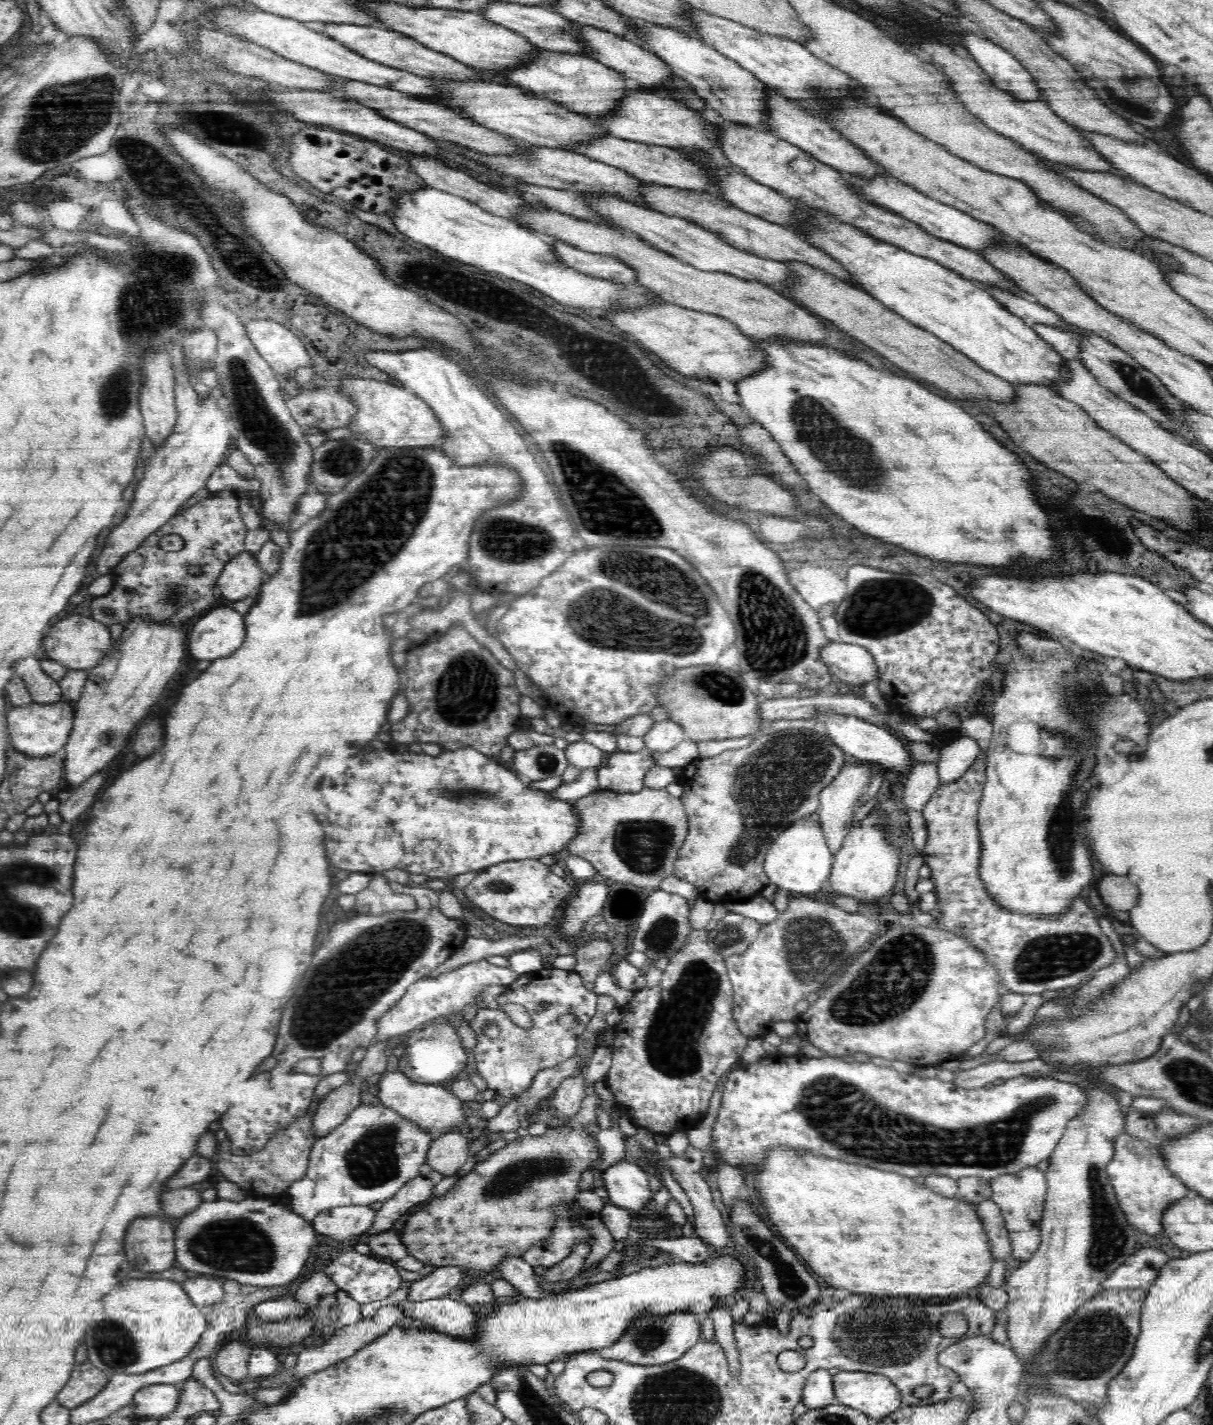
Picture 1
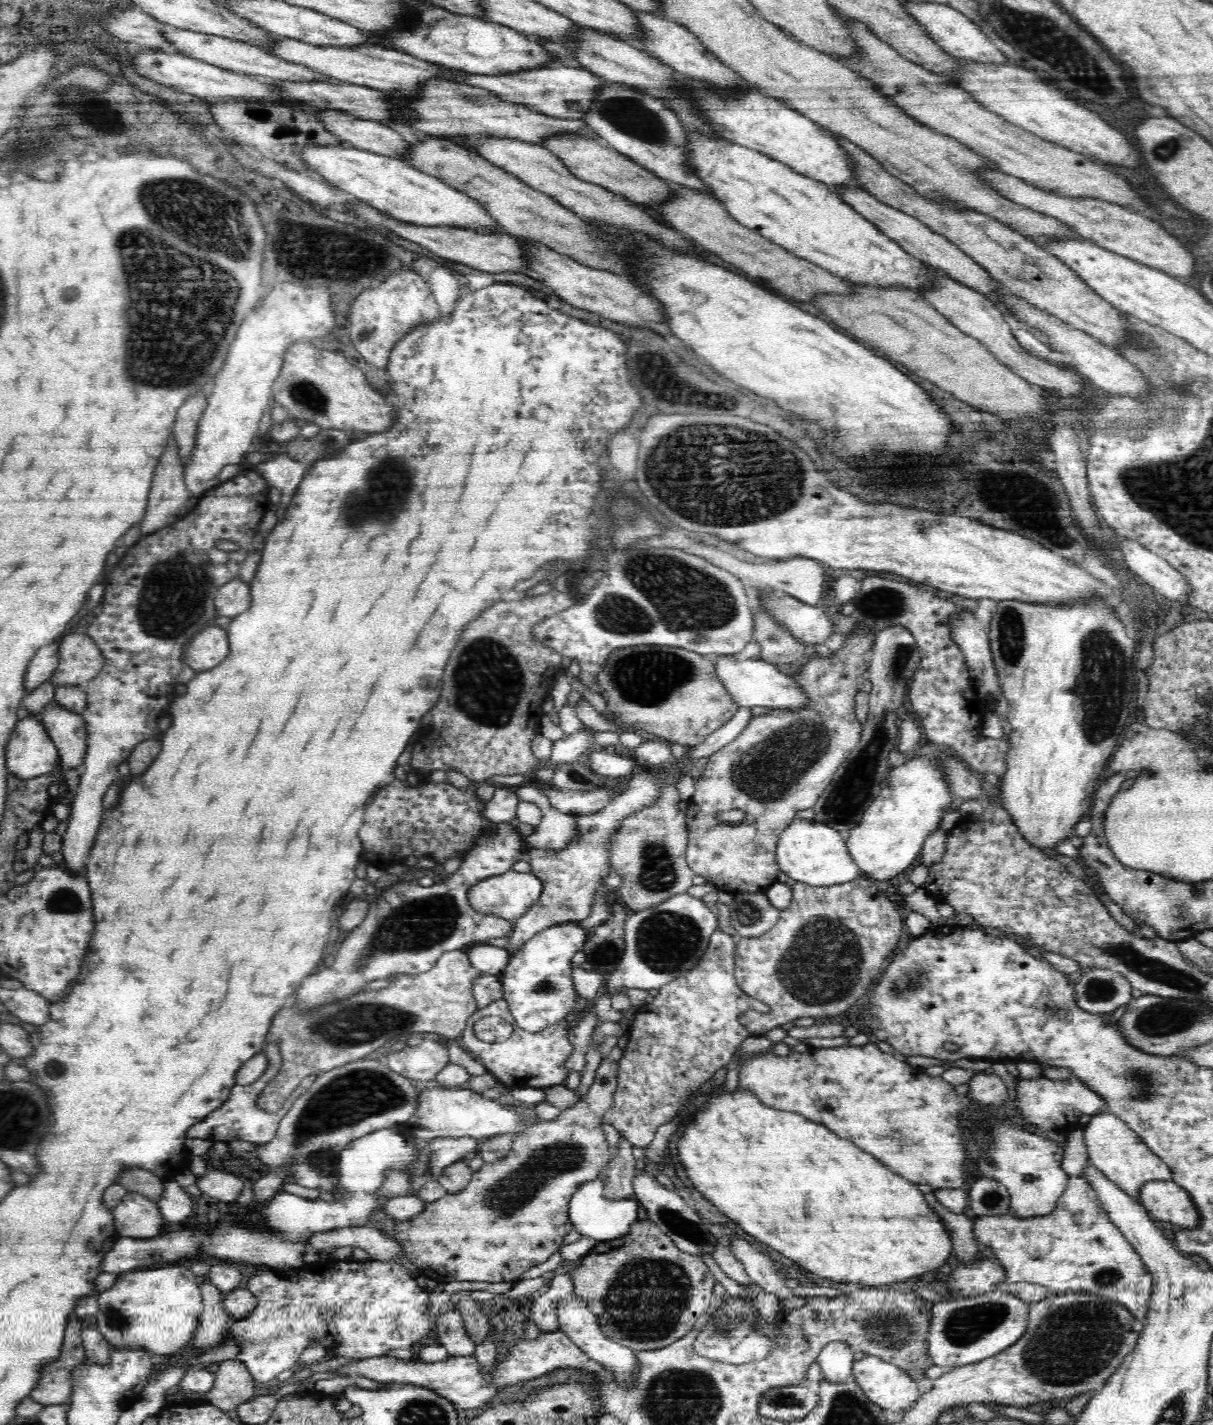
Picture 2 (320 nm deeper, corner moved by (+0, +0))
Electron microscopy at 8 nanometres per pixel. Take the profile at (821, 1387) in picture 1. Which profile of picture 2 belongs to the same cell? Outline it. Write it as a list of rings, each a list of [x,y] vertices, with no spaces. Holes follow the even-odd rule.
[[[844,1340],[826,1344],[817,1356],[823,1378],[834,1383],[847,1381],[852,1377],[854,1360],[854,1350]]]

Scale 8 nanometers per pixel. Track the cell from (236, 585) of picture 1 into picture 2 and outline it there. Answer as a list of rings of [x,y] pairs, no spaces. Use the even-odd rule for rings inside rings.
[[[239,578],[223,584],[215,598],[217,616],[238,616],[246,608],[250,608],[251,590],[250,583]]]

